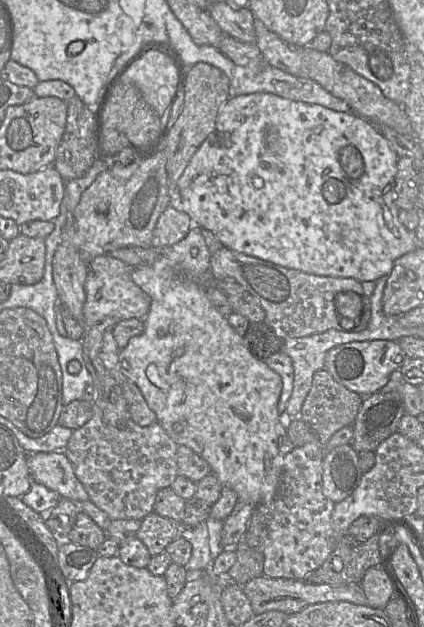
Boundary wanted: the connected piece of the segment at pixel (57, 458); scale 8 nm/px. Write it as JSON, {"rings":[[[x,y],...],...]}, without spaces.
{"rings":[[[63,451],[27,454],[27,467],[34,482],[55,491],[61,498],[75,503],[89,500],[88,493],[75,476],[73,465]]]}

